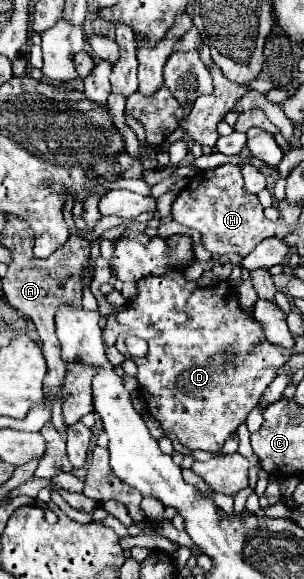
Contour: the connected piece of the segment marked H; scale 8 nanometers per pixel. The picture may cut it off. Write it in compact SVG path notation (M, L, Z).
M224 164L202 172L204 174L198 174L188 182L172 204L172 218L178 224L198 230L202 234L202 246L208 252L246 256L260 240L274 236L276 224L264 218L264 208L258 196L244 190L240 166Z

